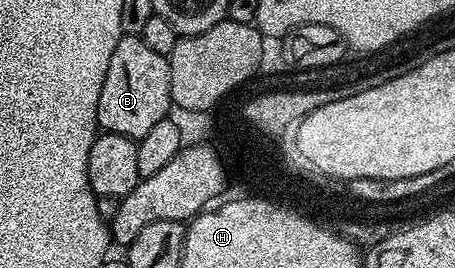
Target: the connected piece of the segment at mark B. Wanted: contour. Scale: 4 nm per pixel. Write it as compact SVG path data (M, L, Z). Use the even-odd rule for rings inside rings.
M139 35L121 36L114 54L110 54L110 70L106 70L102 94L98 94L97 125L106 132L139 138L165 119L172 107L168 57L150 50Z

